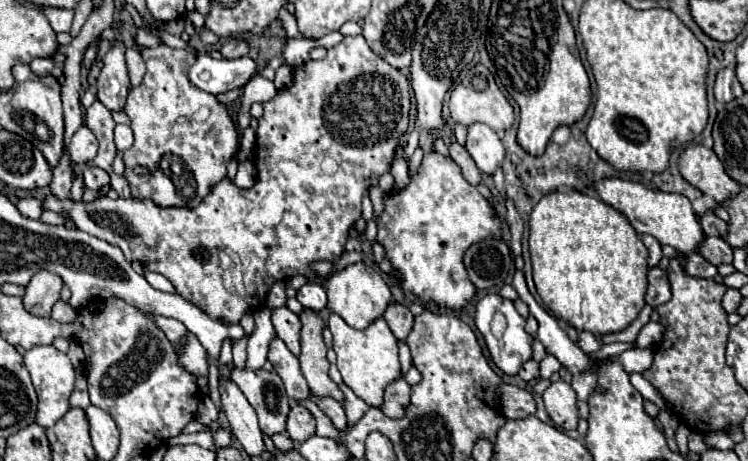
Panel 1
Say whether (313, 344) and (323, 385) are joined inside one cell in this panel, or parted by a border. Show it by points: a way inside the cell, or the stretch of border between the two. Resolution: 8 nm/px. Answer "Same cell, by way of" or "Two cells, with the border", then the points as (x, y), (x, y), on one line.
Same cell, by way of (318, 365)

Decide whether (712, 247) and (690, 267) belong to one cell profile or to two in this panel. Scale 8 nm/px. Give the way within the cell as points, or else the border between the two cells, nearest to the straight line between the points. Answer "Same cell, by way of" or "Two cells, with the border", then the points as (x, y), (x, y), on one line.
Two cells, with the border (698, 253), (701, 254), (701, 256), (704, 256), (708, 261), (711, 261), (711, 264), (714, 264), (718, 267)

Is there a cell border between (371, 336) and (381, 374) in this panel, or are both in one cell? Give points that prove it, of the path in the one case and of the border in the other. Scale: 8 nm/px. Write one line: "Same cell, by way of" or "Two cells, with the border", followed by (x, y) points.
Same cell, by way of (375, 357)

